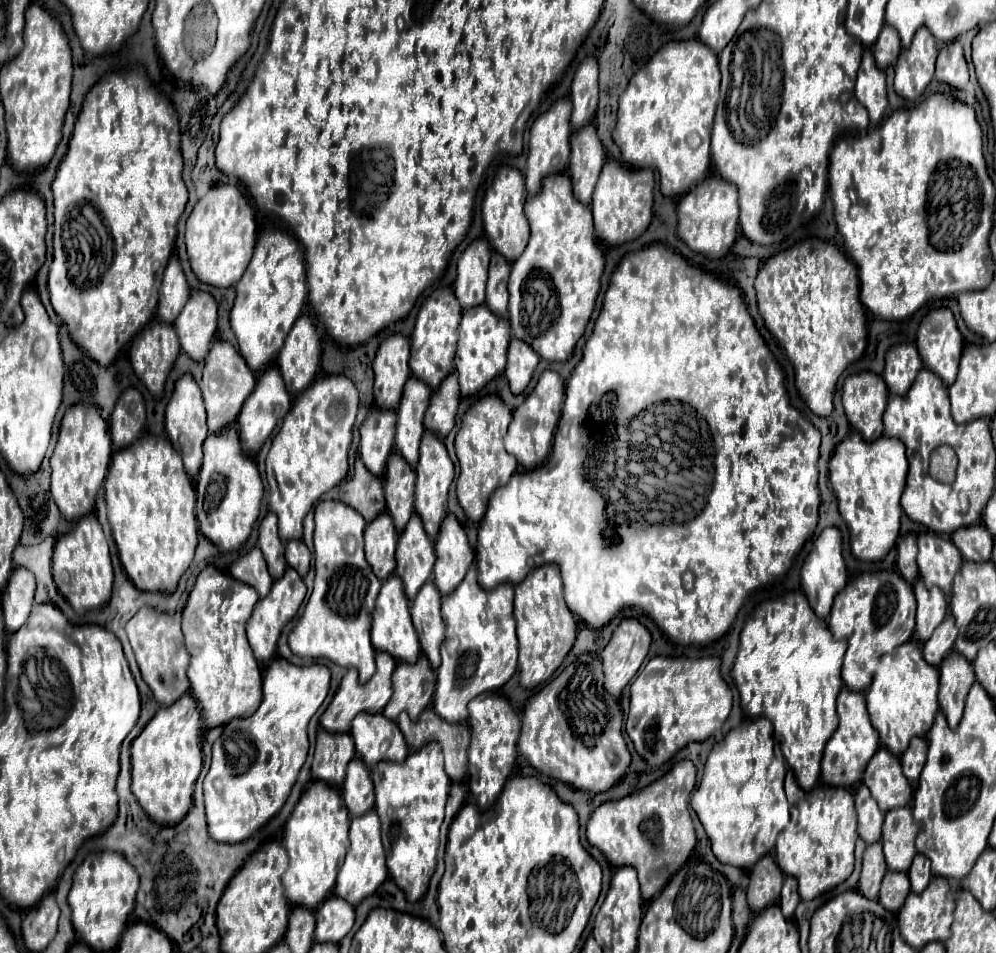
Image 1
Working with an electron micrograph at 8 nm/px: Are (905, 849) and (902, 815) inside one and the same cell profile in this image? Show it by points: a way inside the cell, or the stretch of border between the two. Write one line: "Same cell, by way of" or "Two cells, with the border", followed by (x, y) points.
Same cell, by way of (901, 833)

